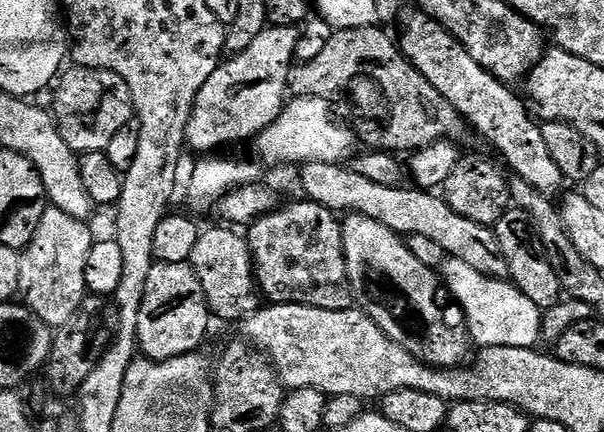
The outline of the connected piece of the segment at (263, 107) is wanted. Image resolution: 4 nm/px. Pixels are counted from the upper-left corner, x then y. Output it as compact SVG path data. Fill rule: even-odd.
M268 26L261 32L260 37L248 46L247 50L229 57L218 65L212 78L208 78L208 82L204 82L190 115L186 142L191 149L194 147L196 151L204 152L200 154L214 154L217 153L214 152L217 148L234 142L255 139L259 133L275 121L286 104L290 70L295 61L300 35L299 29L294 26Z

